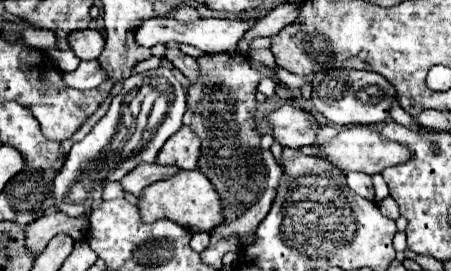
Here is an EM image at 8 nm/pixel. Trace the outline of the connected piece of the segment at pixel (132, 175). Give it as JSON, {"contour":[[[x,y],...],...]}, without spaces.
{"contour":[[[140,164],[140,168],[134,168],[132,172],[128,172],[128,176],[124,176],[124,180],[120,184],[122,184],[124,192],[140,196],[146,186],[150,186],[152,182],[158,182],[158,180],[166,180],[168,176],[172,176],[176,172],[178,172],[176,166]]]}

